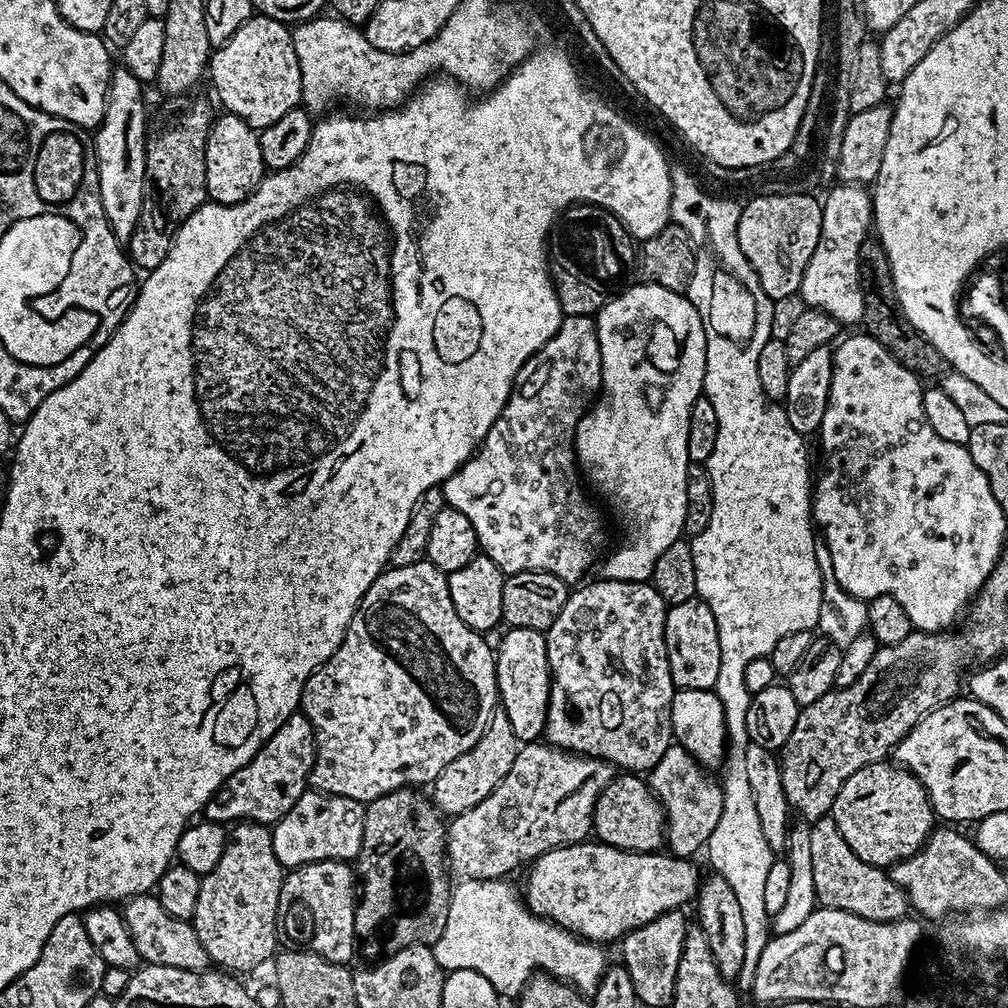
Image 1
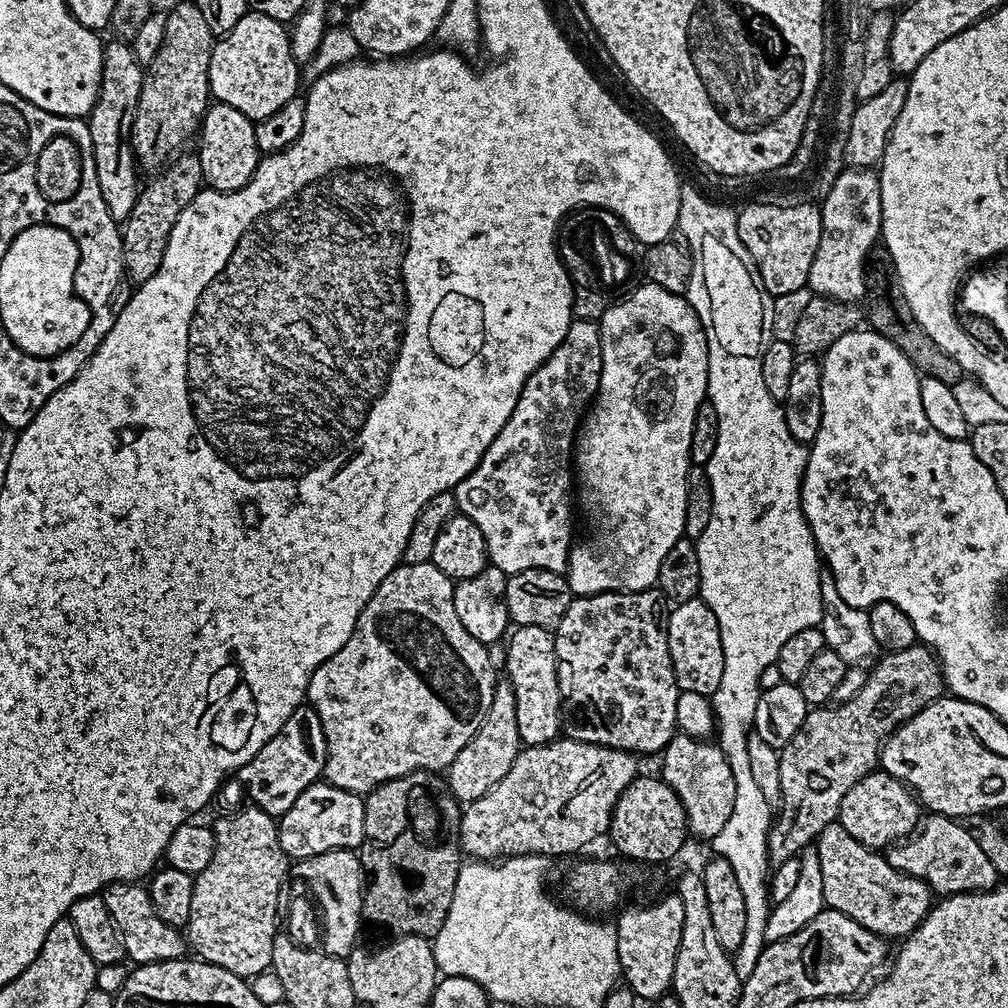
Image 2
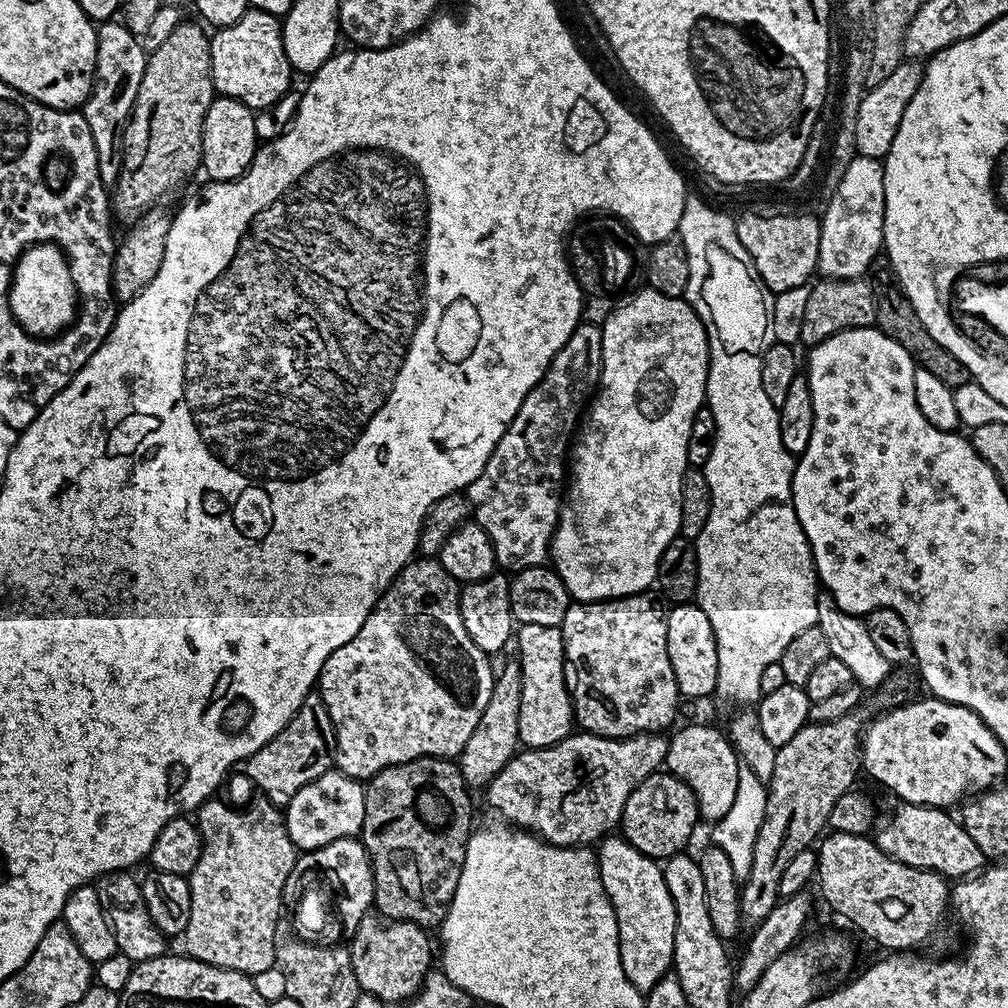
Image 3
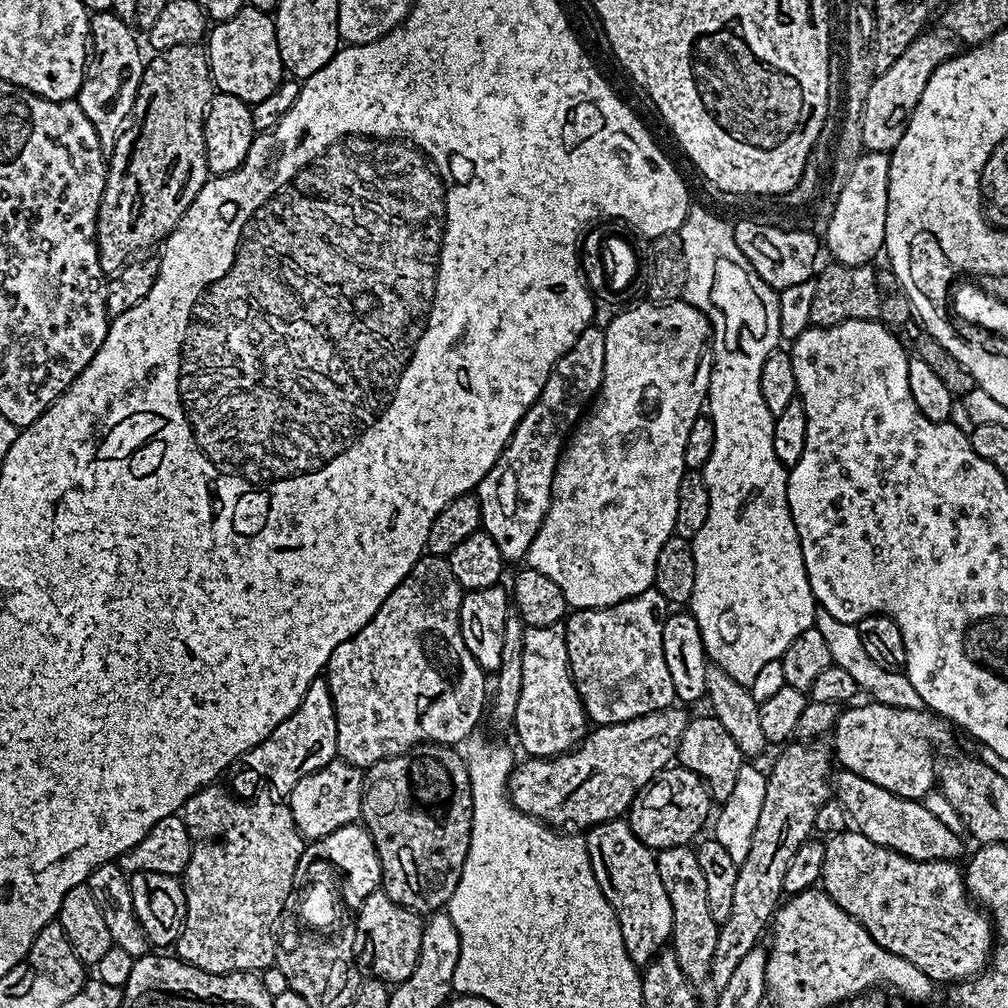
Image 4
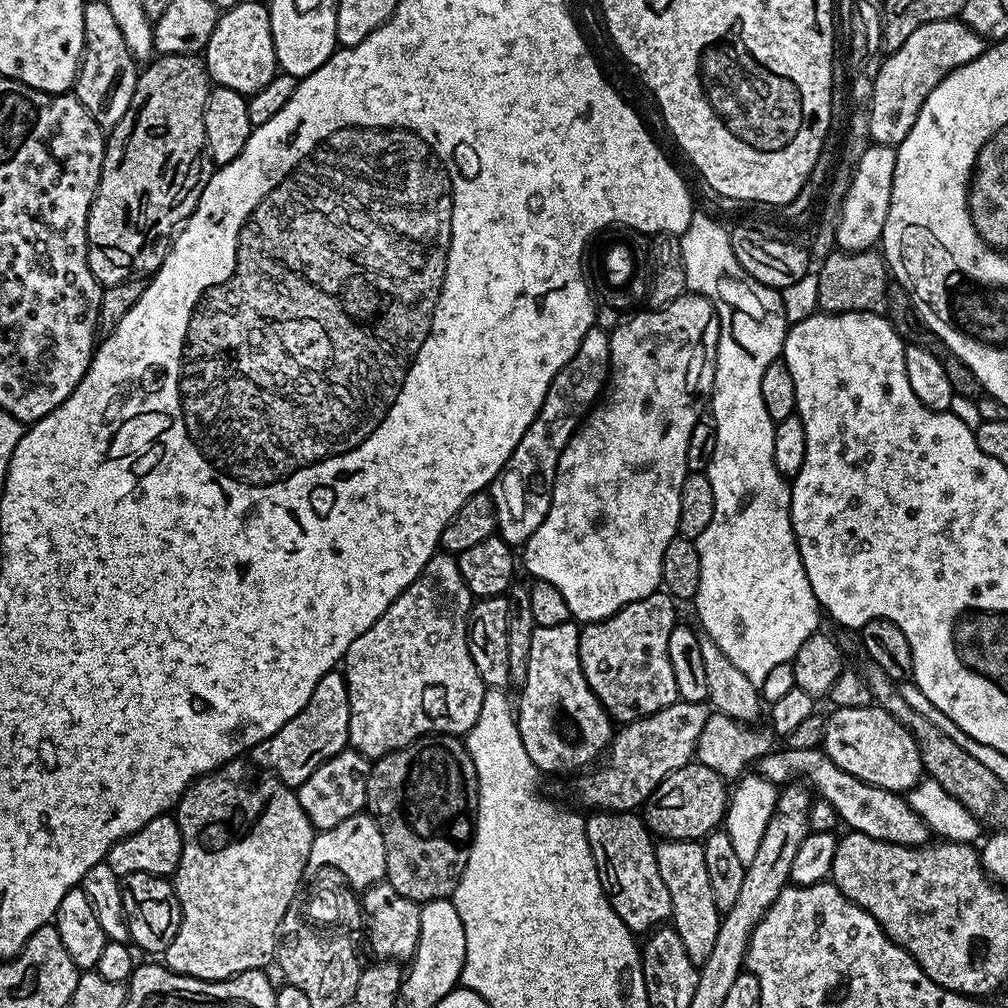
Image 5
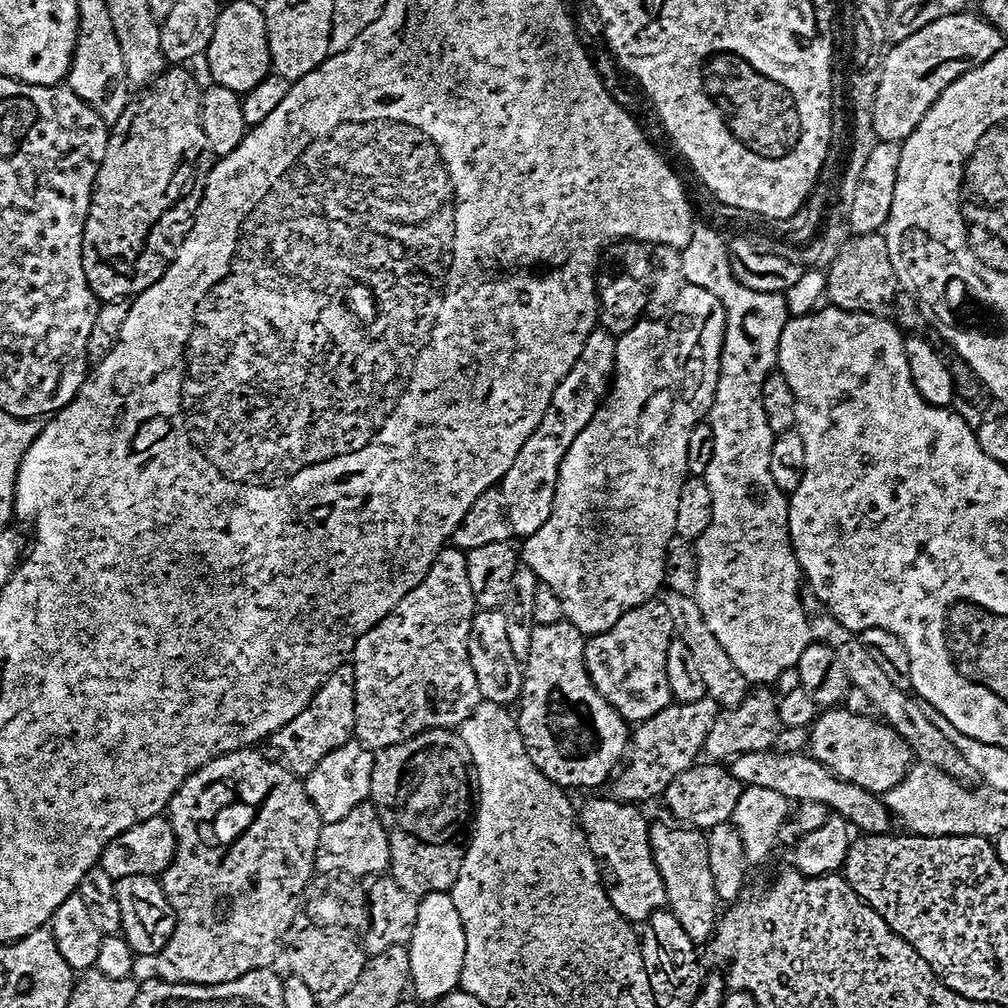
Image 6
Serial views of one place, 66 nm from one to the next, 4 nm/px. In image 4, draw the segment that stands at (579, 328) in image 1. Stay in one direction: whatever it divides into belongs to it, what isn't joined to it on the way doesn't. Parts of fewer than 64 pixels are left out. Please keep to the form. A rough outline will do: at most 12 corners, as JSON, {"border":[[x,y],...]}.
{"border":[[603,331],[552,367],[474,494],[505,561],[527,557],[566,437],[604,382]]}

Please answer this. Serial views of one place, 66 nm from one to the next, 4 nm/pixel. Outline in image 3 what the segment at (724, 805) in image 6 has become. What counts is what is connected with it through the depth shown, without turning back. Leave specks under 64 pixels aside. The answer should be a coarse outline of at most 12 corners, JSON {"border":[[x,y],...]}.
{"border":[[657,770],[626,798],[634,850],[681,855],[699,820],[690,786]]}

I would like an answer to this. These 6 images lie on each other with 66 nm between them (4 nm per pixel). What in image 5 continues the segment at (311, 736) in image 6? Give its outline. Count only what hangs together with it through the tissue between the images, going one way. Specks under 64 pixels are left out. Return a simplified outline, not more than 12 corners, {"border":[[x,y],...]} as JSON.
{"border":[[333,670],[250,756],[295,790],[349,747],[348,687]]}

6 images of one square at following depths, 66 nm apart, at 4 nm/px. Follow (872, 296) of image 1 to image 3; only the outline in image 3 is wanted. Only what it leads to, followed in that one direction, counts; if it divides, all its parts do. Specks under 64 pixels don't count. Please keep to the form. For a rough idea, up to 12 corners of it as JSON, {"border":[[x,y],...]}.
{"border":[[891,259],[872,261],[875,327],[954,389],[964,364],[934,342]]}

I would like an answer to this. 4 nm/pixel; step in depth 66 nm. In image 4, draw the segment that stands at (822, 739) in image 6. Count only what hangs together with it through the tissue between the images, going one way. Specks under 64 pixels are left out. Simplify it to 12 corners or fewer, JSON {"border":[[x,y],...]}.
{"border":[[845,707],[834,756],[845,772],[923,801],[937,783],[927,710]]}

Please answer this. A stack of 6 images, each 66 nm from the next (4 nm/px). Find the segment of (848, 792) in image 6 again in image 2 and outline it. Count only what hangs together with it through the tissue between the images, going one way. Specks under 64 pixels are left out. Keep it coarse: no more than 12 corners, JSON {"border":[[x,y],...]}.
{"border":[[925,815],[890,866],[940,898],[997,887],[979,839]]}

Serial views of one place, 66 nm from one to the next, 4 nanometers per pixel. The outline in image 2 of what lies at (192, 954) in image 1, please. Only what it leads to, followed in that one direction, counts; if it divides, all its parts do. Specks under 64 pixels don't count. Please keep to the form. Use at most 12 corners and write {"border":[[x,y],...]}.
{"border":[[143,883],[104,889],[133,965],[178,960],[185,933],[158,918]]}

